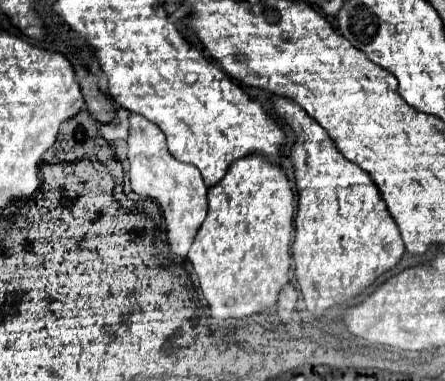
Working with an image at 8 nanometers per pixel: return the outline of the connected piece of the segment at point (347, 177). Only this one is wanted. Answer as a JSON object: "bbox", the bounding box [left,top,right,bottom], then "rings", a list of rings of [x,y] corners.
{"bbox":[270,95,404,315],"rings":[[[272,95],[270,99],[274,111],[296,135],[290,151],[298,189],[298,213],[294,219],[296,237],[292,243],[296,279],[306,309],[314,315],[324,315],[330,307],[346,305],[384,271],[390,271],[400,261],[404,243],[370,175],[356,163],[350,163],[334,147],[336,143],[328,137],[326,129],[308,117],[296,101],[280,95]]]}

